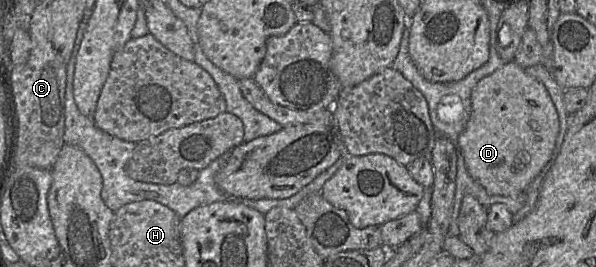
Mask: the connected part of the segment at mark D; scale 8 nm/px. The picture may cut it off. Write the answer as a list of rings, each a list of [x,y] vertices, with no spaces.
[[[512,61],[472,89],[470,117],[456,146],[471,178],[490,196],[517,197],[550,161],[558,133],[558,113],[546,87]]]

